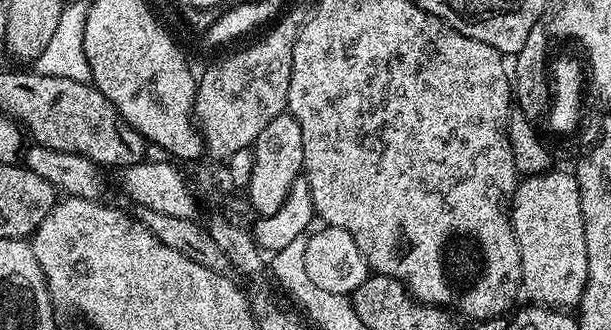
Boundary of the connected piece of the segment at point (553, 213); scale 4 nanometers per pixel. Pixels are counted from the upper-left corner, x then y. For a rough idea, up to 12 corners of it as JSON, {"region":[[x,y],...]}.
{"region":[[575,174],[521,178],[510,218],[533,304],[587,285]]}

